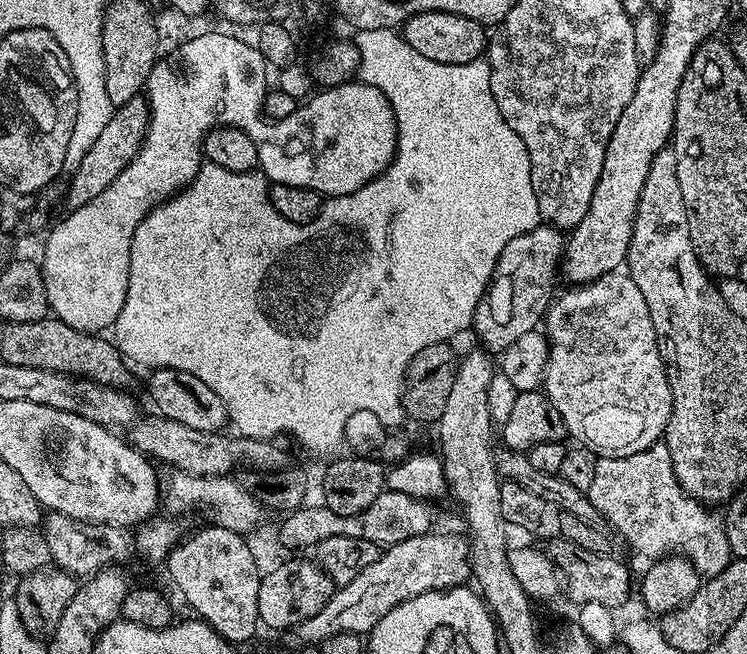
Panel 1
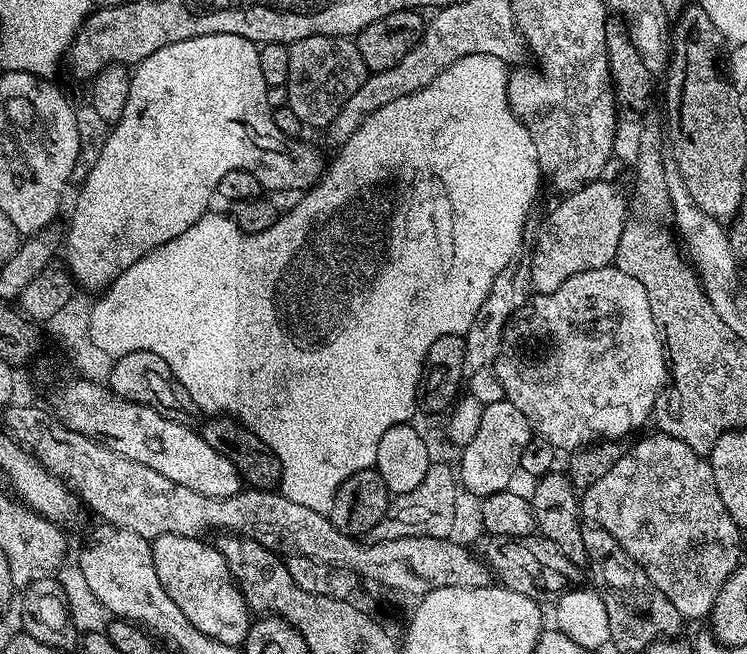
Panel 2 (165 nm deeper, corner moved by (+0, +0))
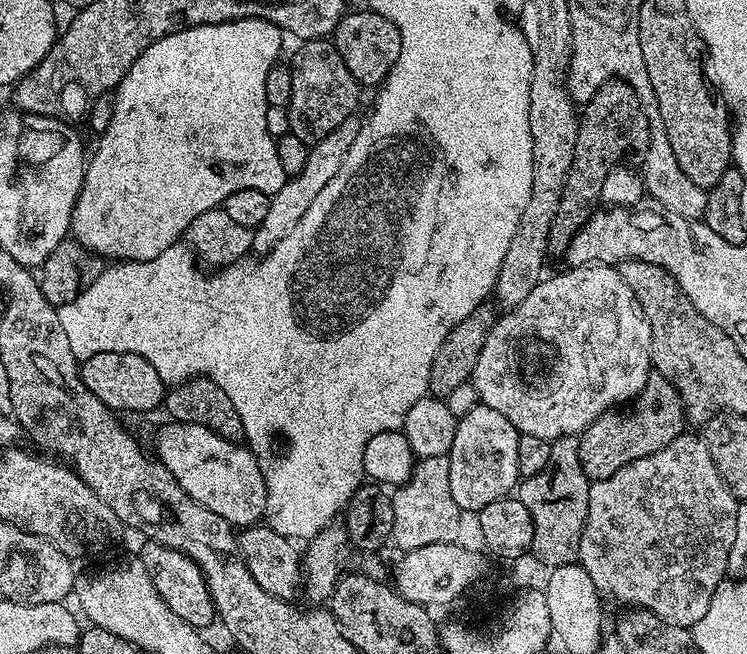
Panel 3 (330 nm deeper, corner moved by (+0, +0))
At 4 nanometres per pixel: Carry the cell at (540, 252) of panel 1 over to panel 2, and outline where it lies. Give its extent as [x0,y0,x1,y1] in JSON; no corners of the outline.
[528,178,629,294]

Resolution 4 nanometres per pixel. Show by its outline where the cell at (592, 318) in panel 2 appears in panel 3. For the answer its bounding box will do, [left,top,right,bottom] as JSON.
[470,264,654,441]

